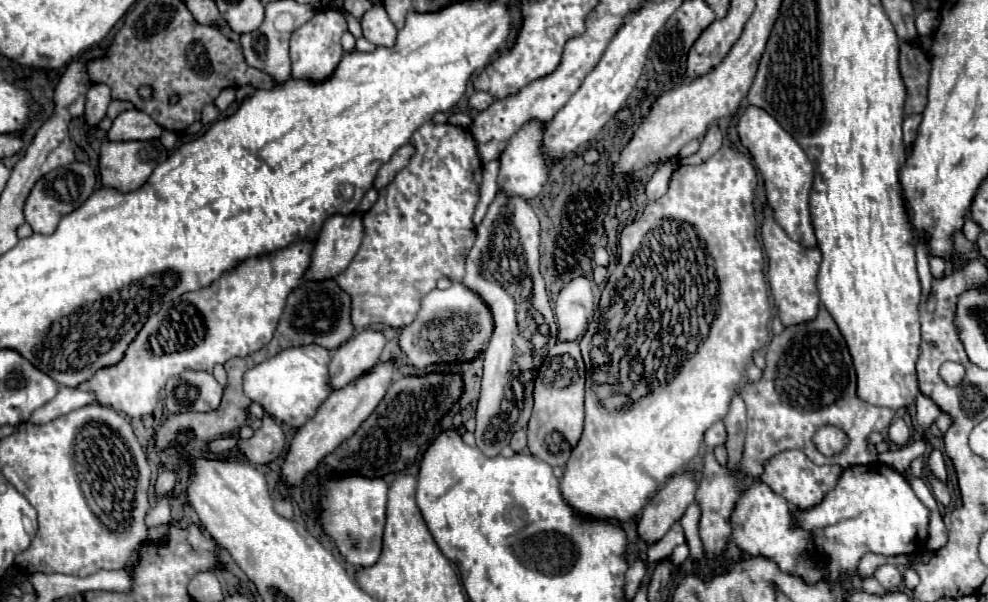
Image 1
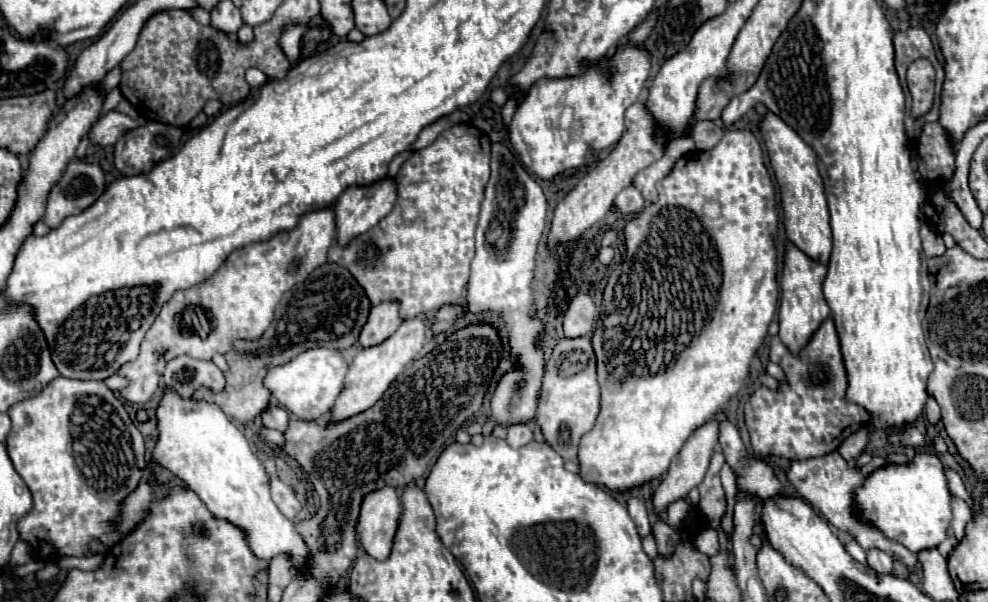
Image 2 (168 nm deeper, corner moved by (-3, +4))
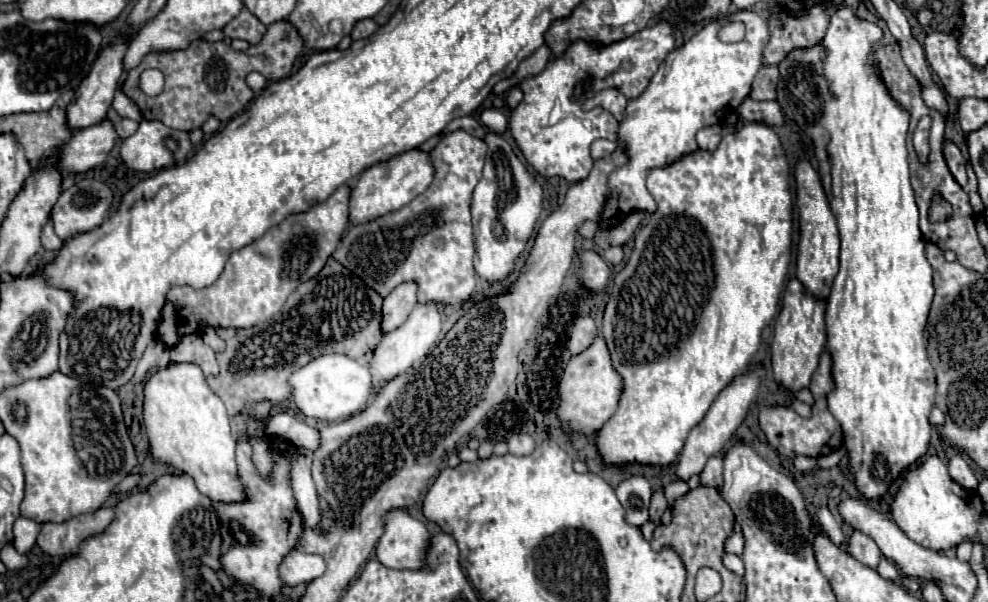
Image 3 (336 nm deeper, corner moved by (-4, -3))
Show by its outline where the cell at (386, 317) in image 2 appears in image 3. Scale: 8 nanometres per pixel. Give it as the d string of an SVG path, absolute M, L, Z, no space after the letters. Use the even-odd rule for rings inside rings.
M405 282L399 284L385 300L383 300L383 320L381 320L381 328L383 334L393 332L395 328L399 328L399 324L403 324L407 320L407 316L411 314L411 310L417 304L417 284L415 282Z

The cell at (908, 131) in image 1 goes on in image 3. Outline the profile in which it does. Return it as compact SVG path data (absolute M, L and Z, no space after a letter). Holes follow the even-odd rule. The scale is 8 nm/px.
M945 140L943 142L943 156L945 156L945 162L947 162L953 178L961 186L965 186L967 184L967 174L965 174L965 158L963 158L961 150L951 140Z

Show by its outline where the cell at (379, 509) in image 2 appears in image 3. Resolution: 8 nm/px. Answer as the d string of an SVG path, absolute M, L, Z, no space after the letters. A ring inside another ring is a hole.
M405 510L387 512L385 532L375 546L377 560L387 568L421 568L429 544L427 528Z

